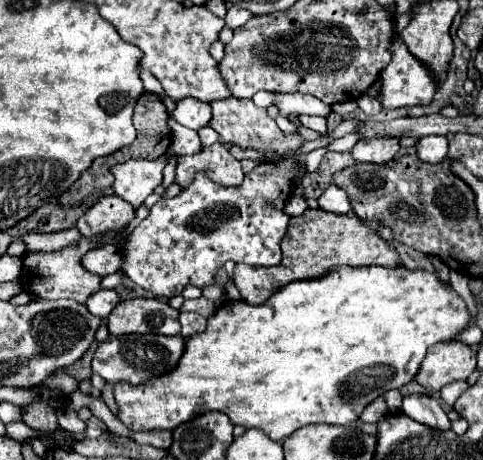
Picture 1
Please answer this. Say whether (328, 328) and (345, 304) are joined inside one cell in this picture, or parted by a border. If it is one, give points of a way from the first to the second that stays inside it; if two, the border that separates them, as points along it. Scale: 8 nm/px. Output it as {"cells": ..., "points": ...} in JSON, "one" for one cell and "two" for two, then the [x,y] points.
{"cells":"one","points":[[340,317]]}

